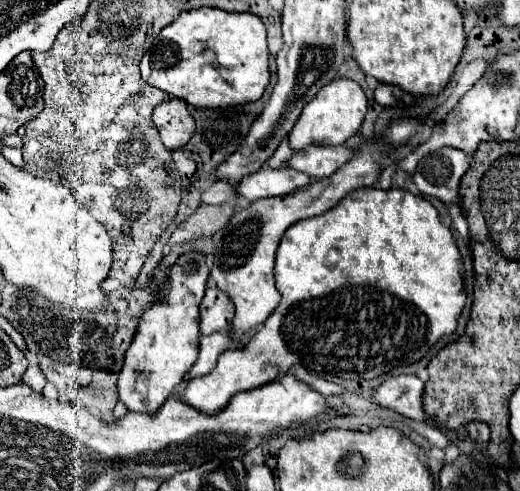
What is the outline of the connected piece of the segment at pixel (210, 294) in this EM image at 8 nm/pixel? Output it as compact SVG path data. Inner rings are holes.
M216 288L206 290L206 296L200 304L200 332L202 334L226 332L230 330L232 318L234 318L232 300L226 298L222 290Z

